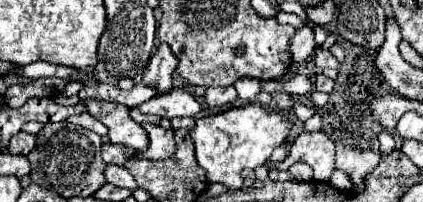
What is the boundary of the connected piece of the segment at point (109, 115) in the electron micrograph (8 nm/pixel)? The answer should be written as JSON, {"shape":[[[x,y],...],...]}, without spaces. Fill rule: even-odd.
{"shape":[[[89,99],[85,101],[85,105],[87,105],[87,111],[91,115],[97,115],[97,119],[109,129],[111,143],[131,147],[137,153],[143,153],[147,149],[149,145],[147,131],[131,119],[129,107],[119,103],[105,103],[101,99]]]}

